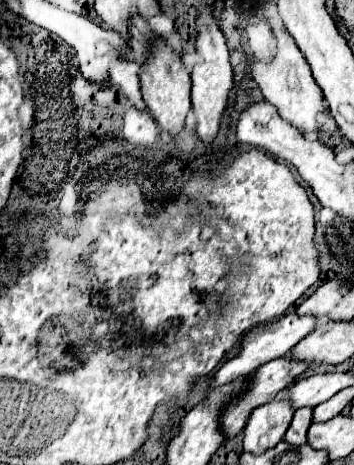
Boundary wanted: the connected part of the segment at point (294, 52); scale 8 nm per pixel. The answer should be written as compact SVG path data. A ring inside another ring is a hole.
M273 29L273 33L277 37L277 55L271 63L253 61L253 67L251 67L253 79L261 87L261 93L265 95L265 99L279 109L279 113L285 121L289 121L295 129L299 129L301 135L317 137L317 133L321 131L321 125L319 125L317 117L321 113L329 111L329 107L325 103L325 97L321 95L321 89L315 83L305 57L297 49L291 35L281 31L281 29Z

